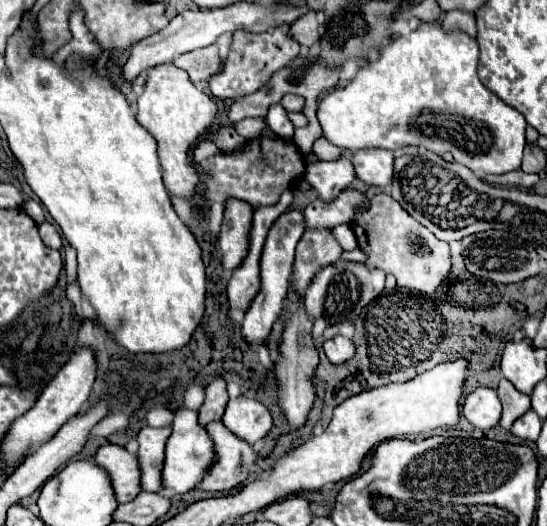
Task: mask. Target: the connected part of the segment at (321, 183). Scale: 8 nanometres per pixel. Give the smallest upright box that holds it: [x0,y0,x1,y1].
[305,149,355,201]

